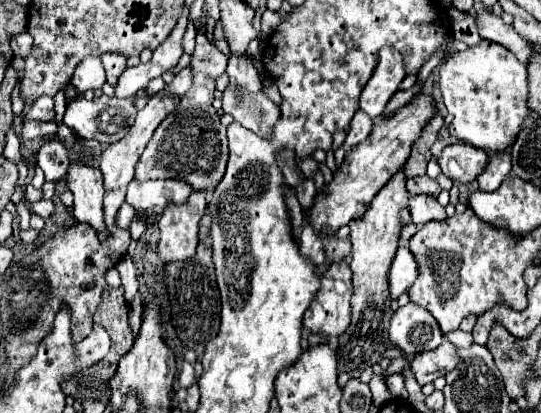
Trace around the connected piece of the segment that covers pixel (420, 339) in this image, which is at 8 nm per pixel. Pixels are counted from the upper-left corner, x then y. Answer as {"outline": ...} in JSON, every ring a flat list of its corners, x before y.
{"outline":[[407,304,397,308,389,320,389,340,407,356,415,356,421,350,437,348,443,342,443,332,427,310]]}

